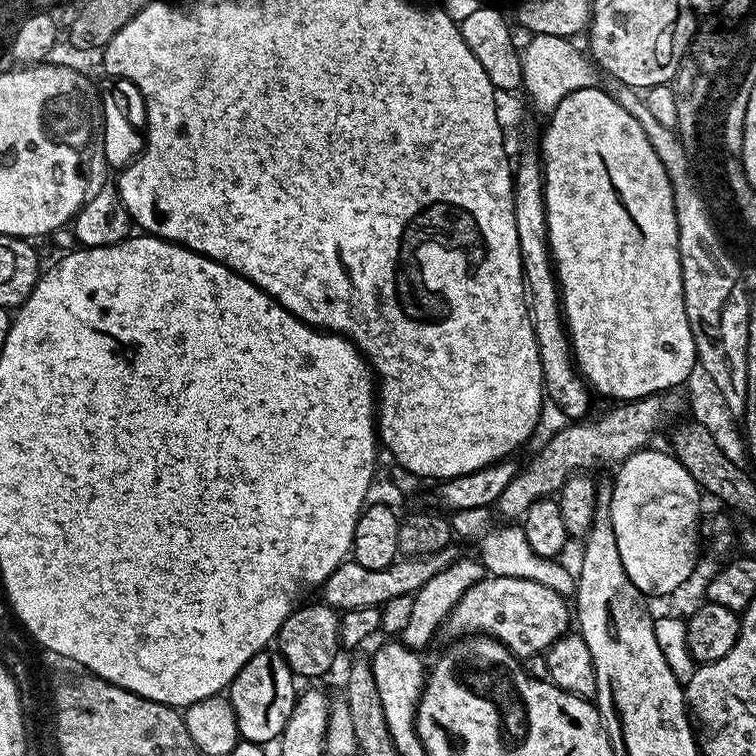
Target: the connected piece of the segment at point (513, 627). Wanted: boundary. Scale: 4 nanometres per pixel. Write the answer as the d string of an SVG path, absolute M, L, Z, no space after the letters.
M485 575L462 594L462 598L442 625L451 638L483 634L501 640L518 658L547 653L554 641L569 631L570 604L550 586L530 582L526 578Z

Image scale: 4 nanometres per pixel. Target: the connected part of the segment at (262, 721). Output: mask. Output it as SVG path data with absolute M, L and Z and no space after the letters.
M265 650L255 655L228 687L228 699L235 711L241 739L261 746L279 739L293 713L298 695L298 688L294 686L296 678L288 663L280 653L271 652Z

